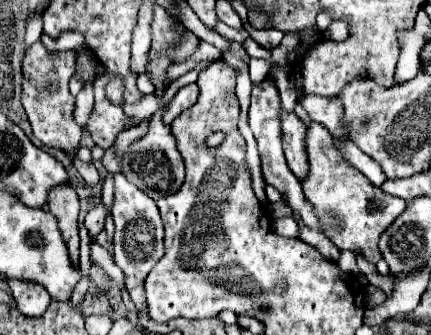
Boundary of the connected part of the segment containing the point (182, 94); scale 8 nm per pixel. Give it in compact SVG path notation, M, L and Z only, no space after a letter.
M188 84L184 88L180 88L174 98L170 100L170 104L166 106L164 114L162 114L162 122L164 124L170 124L182 110L190 108L194 102L198 100L198 86L196 84Z

